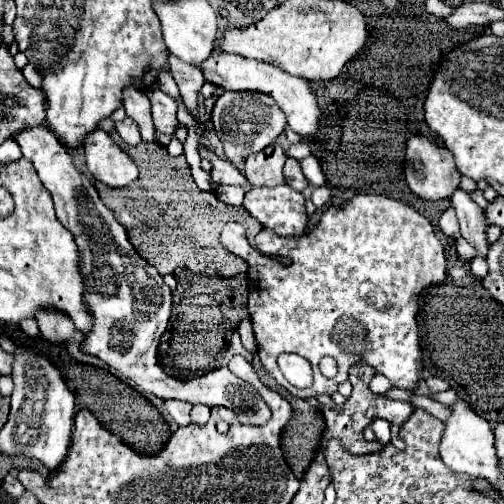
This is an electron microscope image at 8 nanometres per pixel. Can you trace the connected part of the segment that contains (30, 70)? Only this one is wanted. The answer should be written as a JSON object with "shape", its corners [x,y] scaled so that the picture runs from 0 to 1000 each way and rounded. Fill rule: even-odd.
{"shape":[[[56,125],[50,131],[50,139],[46,139],[46,149],[54,163],[62,167],[62,171],[69,175],[81,175],[83,169],[83,147],[75,135],[71,135],[65,127]]]}

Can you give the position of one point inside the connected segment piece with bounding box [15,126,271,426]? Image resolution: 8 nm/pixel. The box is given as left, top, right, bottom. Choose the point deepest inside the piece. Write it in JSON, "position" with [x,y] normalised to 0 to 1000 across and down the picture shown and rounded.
{"position":[260,605]}

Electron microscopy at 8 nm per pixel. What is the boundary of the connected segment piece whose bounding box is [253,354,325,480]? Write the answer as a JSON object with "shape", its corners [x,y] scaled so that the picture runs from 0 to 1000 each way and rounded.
{"shape":[[[510,702],[502,706],[502,730],[510,734],[518,758],[530,762],[538,774],[550,774],[550,778],[577,802],[577,810],[581,810],[581,825],[577,825],[573,841],[565,845],[565,857],[558,857],[558,889],[562,889],[562,897],[565,897],[565,913],[573,913],[573,929],[581,929],[581,940],[597,952],[601,940],[609,937],[621,905],[625,905],[625,893],[629,893],[629,885],[633,885],[633,873],[637,873],[637,861],[641,861],[641,849],[645,849],[645,833],[641,833],[637,817],[629,813],[629,798],[597,794],[597,790],[585,790],[585,786],[577,786],[573,778],[558,774],[558,766],[554,766],[554,762],[526,738],[526,730],[518,726]]]}

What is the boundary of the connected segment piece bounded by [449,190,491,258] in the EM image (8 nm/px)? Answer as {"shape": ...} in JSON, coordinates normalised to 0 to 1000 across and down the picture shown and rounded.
{"shape":[[[907,377],[891,397],[915,444],[915,468],[942,492],[950,512],[966,512],[974,484],[966,480],[966,444],[958,417],[919,377]]]}

